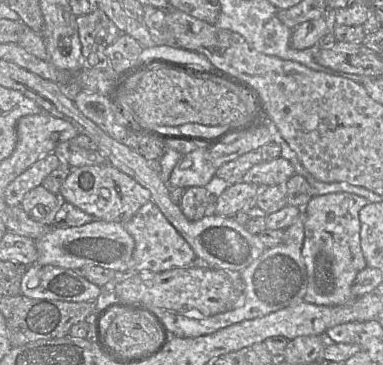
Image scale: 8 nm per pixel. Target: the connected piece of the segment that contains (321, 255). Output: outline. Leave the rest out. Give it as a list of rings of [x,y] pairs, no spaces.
[[[346,192],[315,195],[303,208],[304,243],[302,256],[307,270],[304,302],[320,306],[340,306],[352,300],[351,287],[357,274],[367,267],[361,248],[361,209],[367,199]]]

